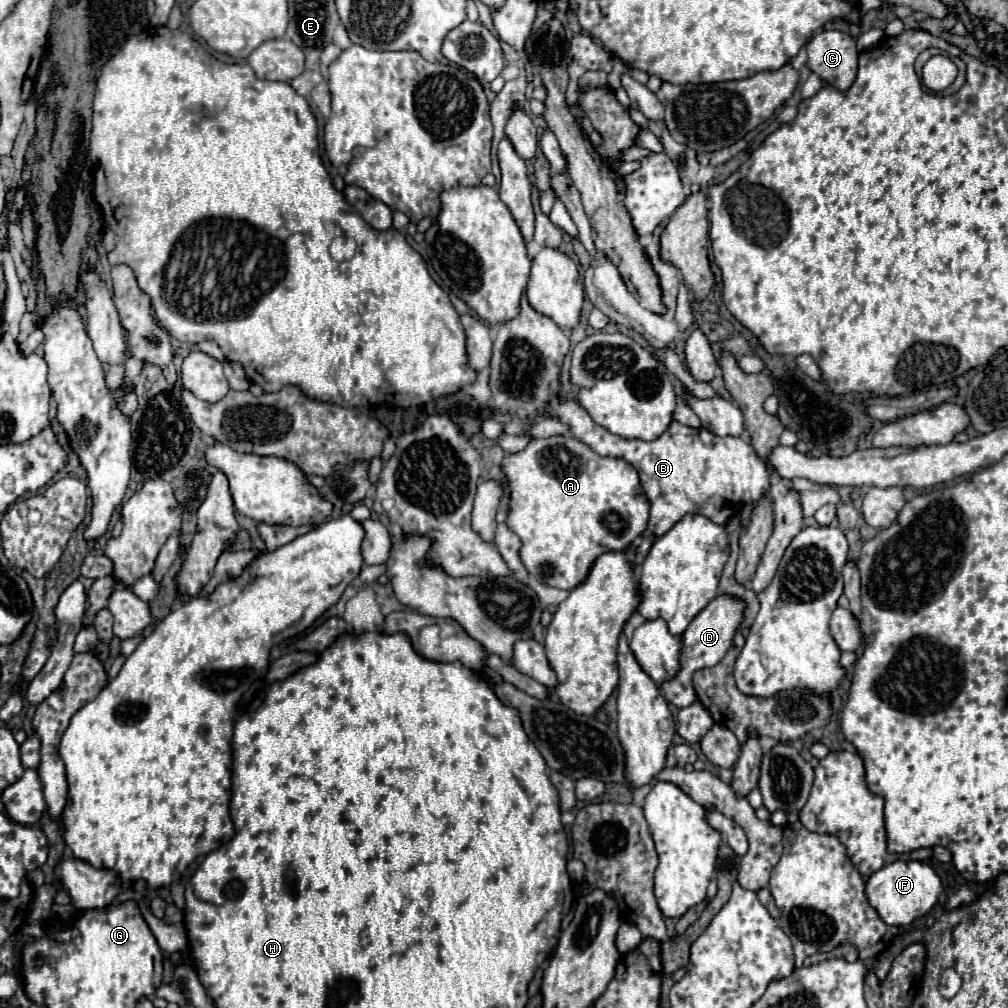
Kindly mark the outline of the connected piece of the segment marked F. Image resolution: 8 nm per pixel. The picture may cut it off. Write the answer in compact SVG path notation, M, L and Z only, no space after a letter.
M894 861L876 871L866 883L866 897L886 925L910 925L930 913L942 893L942 883L934 869L920 861Z

